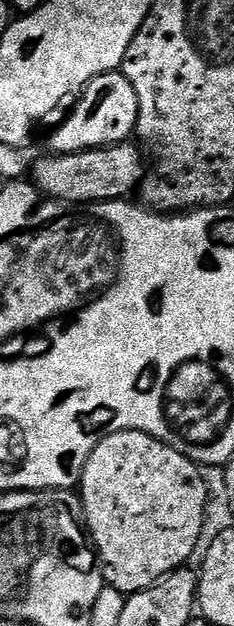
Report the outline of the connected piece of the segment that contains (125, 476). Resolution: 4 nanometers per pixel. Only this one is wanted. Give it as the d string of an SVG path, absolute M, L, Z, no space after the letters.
M115 432L94 446L78 485L78 495L84 505L83 523L102 565L107 587L125 594L141 592L189 563L200 544L204 511L208 508L208 484L203 474L190 458L145 432Z

